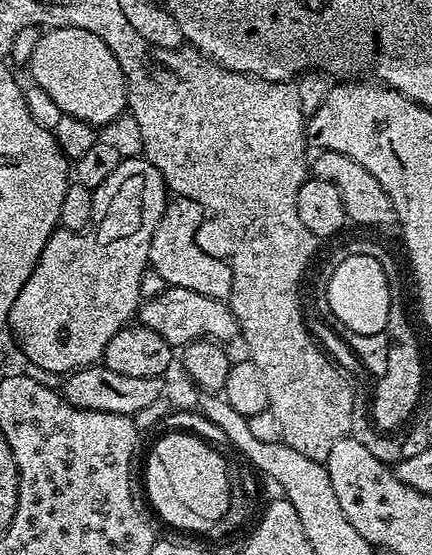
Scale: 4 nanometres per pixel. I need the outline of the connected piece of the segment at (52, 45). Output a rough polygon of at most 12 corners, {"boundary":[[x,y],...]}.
{"boundary":[[44,31],[31,80],[66,117],[125,116],[128,84],[98,35]]}

